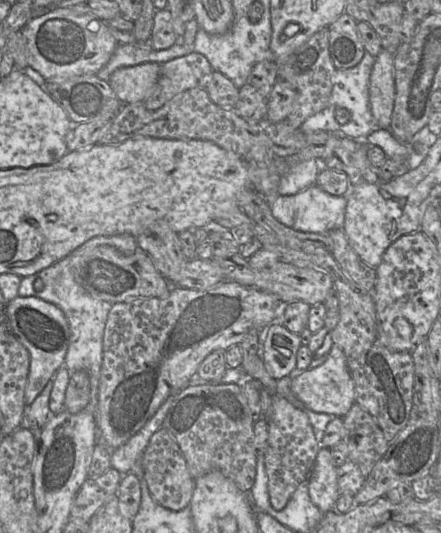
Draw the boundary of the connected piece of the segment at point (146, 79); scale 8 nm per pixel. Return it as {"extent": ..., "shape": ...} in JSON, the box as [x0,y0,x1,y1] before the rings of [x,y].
{"extent":[108,62,160,105],"shape":[[[155,62],[121,67],[111,74],[108,83],[123,105],[144,102],[158,81],[160,67]]]}

